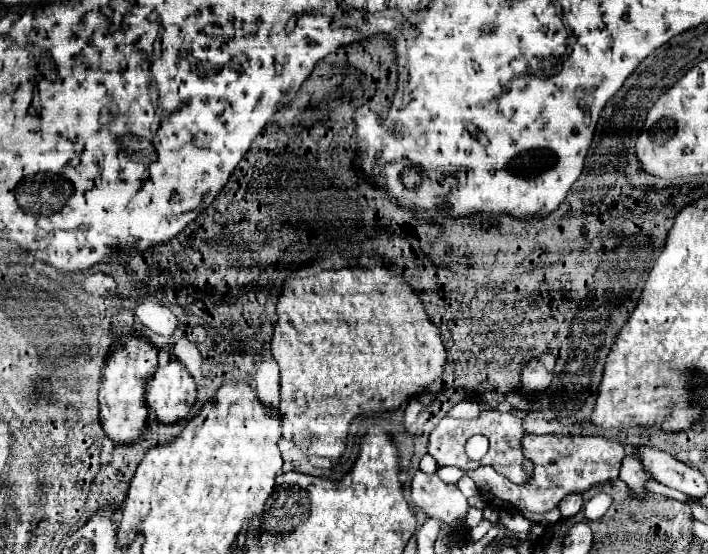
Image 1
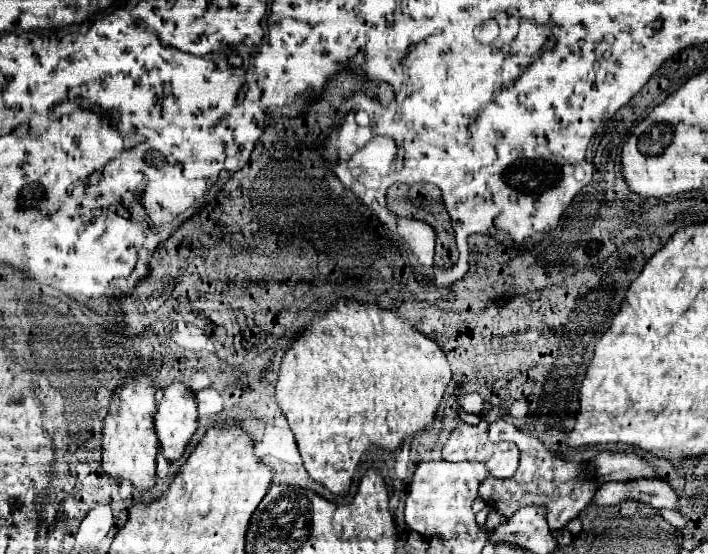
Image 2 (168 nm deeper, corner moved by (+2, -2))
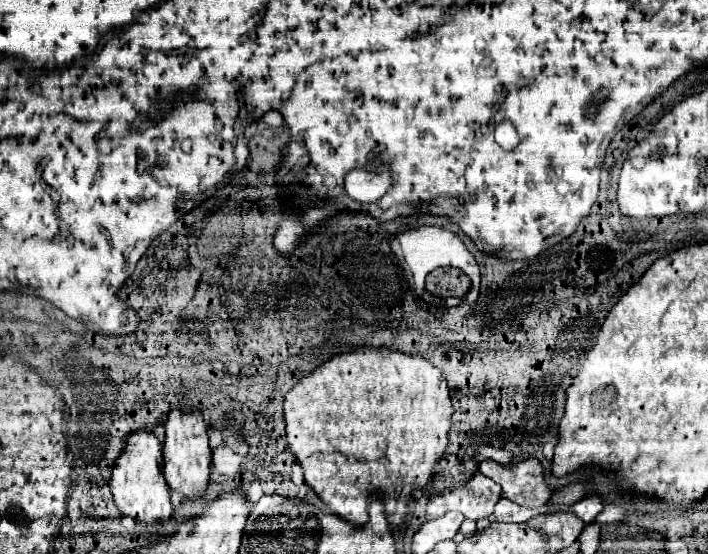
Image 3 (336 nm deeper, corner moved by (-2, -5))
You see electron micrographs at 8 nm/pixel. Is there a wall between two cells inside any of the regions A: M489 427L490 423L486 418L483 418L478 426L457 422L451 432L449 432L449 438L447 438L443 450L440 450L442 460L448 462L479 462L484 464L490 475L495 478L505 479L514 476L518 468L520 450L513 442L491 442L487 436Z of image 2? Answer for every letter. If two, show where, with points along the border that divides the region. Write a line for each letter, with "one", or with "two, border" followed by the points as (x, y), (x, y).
A: one

